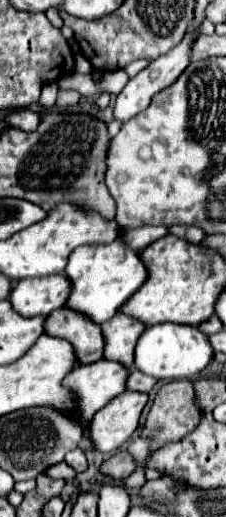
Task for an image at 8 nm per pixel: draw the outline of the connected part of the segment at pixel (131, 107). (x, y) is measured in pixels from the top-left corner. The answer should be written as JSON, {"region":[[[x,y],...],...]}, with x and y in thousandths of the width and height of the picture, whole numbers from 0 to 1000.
{"region":[[[863,64],[819,68],[819,75],[810,75],[783,91],[765,91],[748,103],[677,114],[633,137],[615,137],[588,153],[571,153],[571,161],[553,164],[553,172],[518,184],[509,211],[500,211],[500,230],[509,230],[509,234],[553,238],[553,234],[571,234],[580,226],[597,226],[606,219],[624,219],[624,215],[668,199],[668,188],[677,188],[686,180],[704,180],[712,172],[748,168],[748,164],[819,137],[819,130],[836,126],[836,79],[854,79],[854,72],[863,72]]]}

